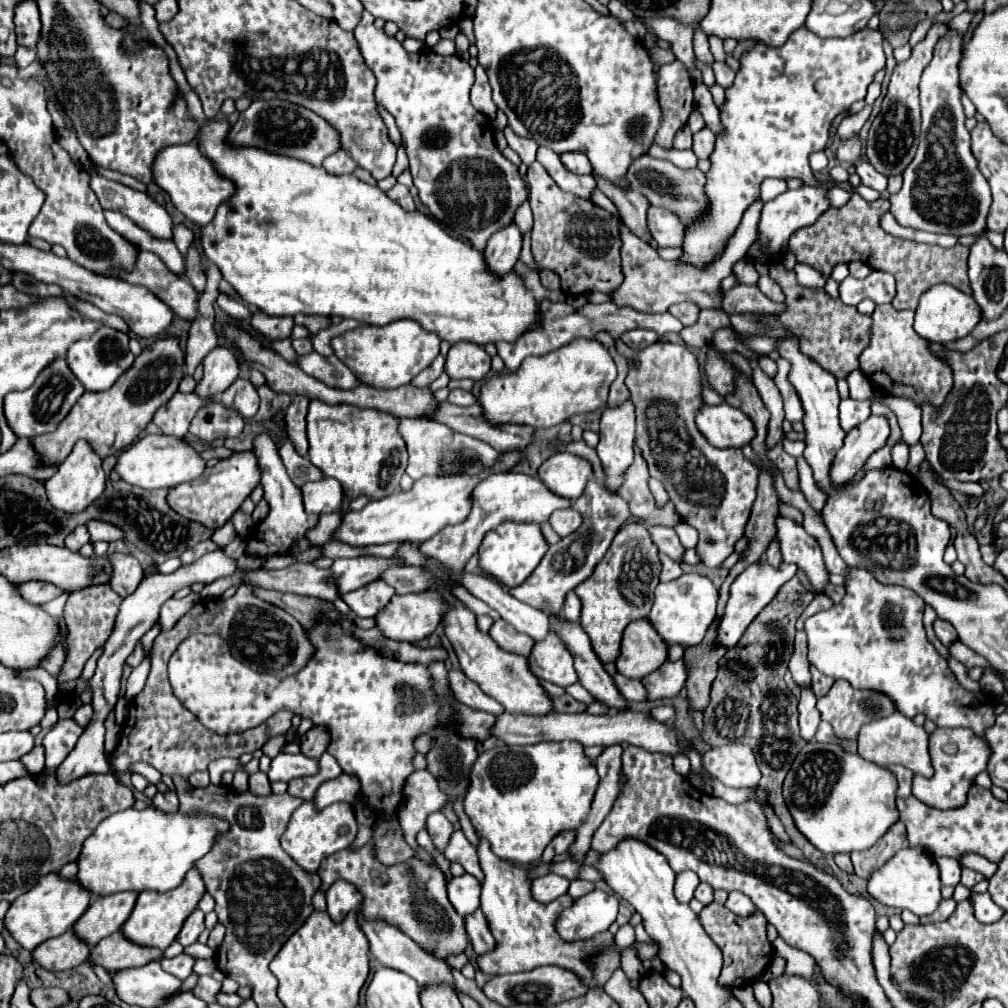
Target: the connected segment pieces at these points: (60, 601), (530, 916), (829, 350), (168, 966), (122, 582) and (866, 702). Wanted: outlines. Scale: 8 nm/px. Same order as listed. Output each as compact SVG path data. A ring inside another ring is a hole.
M62 593L62 595L42 605L41 607L45 611L47 611L51 616L59 619L63 614L64 606L67 599L68 599L68 593Z
M480 837L480 865L484 871L482 883L482 897L480 909L486 917L488 929L496 939L496 949L478 957L478 967L486 975L500 975L500 973L514 973L514 971L528 971L542 965L560 965L564 969L572 969L580 977L592 981L592 971L588 969L588 953L598 947L606 947L614 943L614 935L610 931L596 935L592 941L574 941L566 943L558 937L554 929L554 921L558 919L560 911L572 905L572 897L562 895L552 903L538 903L530 895L530 881L526 879L526 871L508 865L500 857L496 857L486 839Z
M770 263L770 277L780 285L786 295L786 311L780 315L780 323L788 325L798 339L800 349L806 357L816 361L828 373L834 373L838 379L846 379L852 371L860 369L860 353L864 345L868 345L868 333L872 319L868 315L858 313L856 307L844 305L840 299L832 299L824 289L808 289L796 281L796 273L788 271L782 263Z
M178 955L172 959L160 959L160 965L166 973L172 973L174 977L186 979L192 975L192 967L194 967L194 959L190 955Z
M112 553L108 555L114 573L112 573L112 589L120 595L120 597L128 597L128 593L136 591L136 587L140 585L140 581L144 579L144 571L138 563L138 559L134 559L132 555L124 555L124 553Z
M836 679L836 683L832 685L832 689L824 697L818 699L818 711L822 713L822 719L828 721L834 727L834 733L840 739L856 739L856 735L858 735L858 731L860 731L860 727L864 723L870 723L870 721L880 719L880 717L886 717L886 715L894 713L896 707L882 693L854 689L852 685L848 685L848 681Z

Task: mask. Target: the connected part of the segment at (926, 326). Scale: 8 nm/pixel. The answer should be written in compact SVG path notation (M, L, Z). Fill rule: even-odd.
M936 285L928 291L922 293L920 297L920 305L916 309L916 323L914 323L914 331L924 337L926 341L932 343L950 343L950 341L958 341L962 337L966 337L976 323L980 321L980 307L976 305L976 301L962 293L960 289L952 287L952 285Z

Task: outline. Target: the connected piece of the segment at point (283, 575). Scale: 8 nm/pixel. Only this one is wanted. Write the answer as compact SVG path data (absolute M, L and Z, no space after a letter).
M290 565L280 571L260 569L246 577L248 585L258 585L264 589L278 589L284 593L308 595L322 601L334 603L340 597L336 579L332 577L330 569L318 569L314 565Z

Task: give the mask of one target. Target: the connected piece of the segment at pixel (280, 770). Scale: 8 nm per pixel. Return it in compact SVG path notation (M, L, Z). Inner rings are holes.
M278 753L272 759L268 779L270 781L290 781L296 777L304 775L314 775L318 771L318 761L308 759L302 753L298 755L288 755L288 753Z

